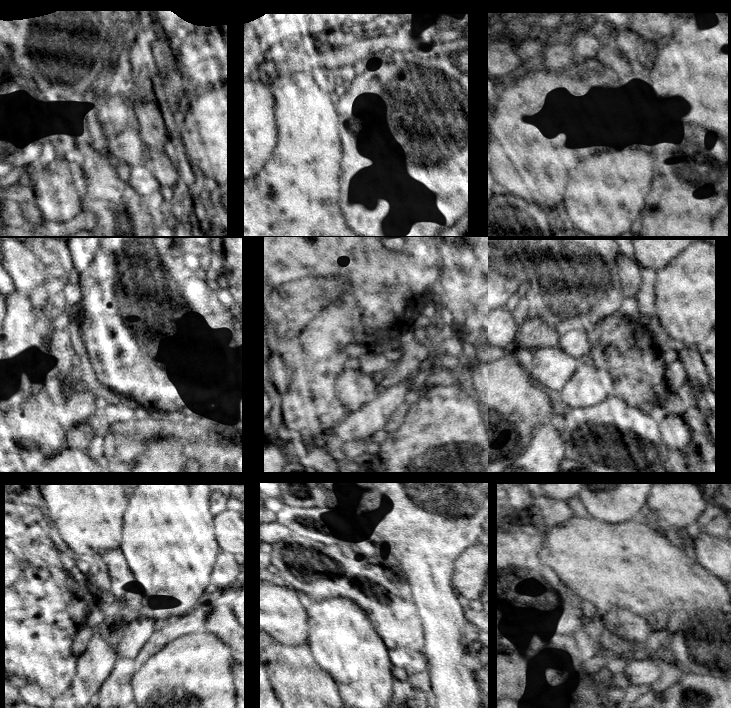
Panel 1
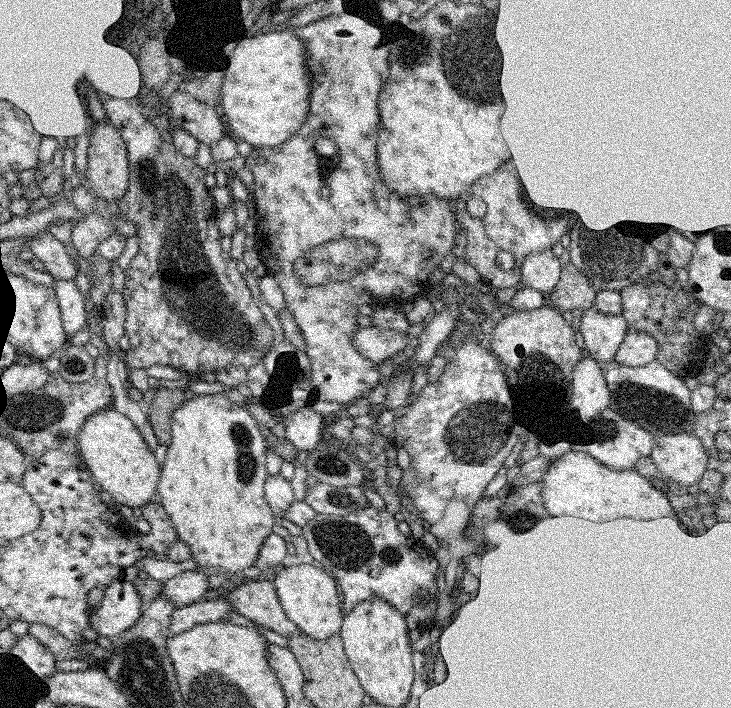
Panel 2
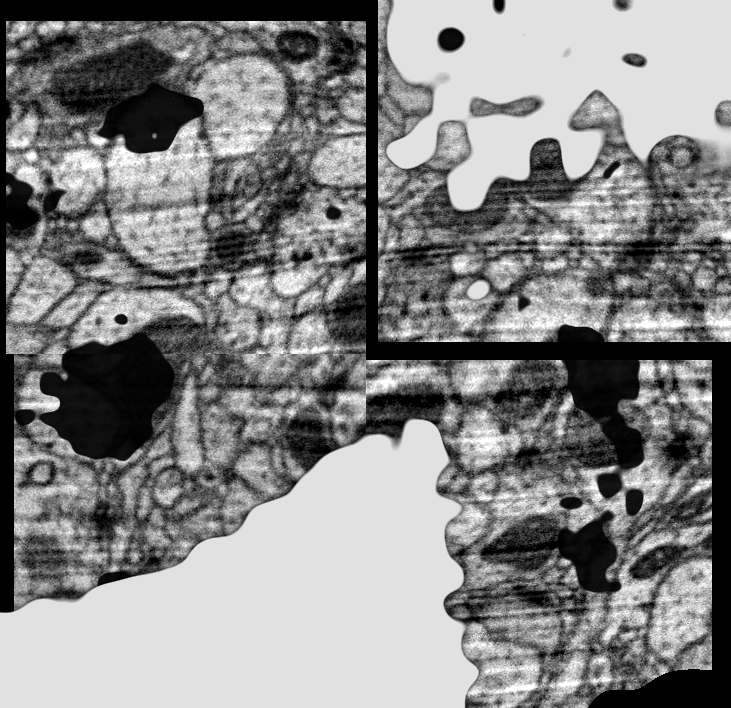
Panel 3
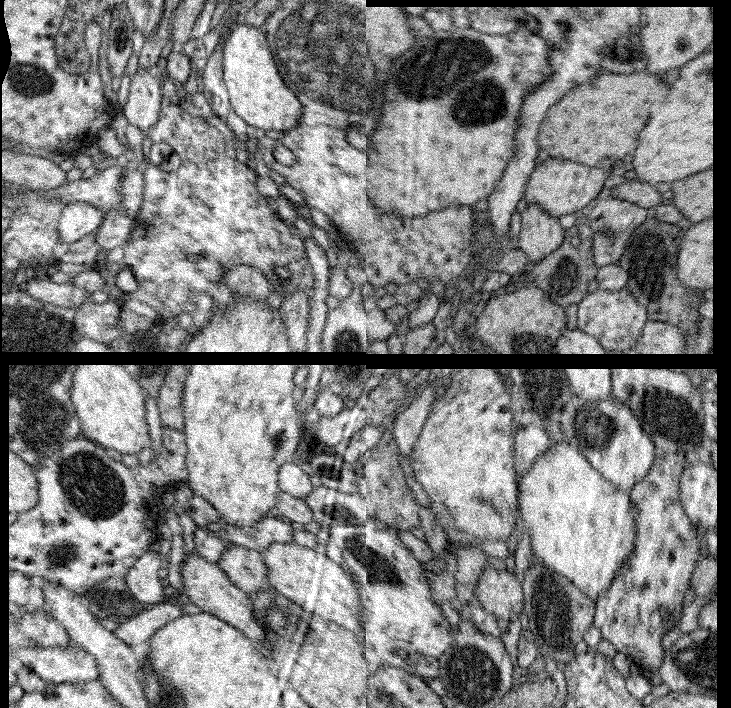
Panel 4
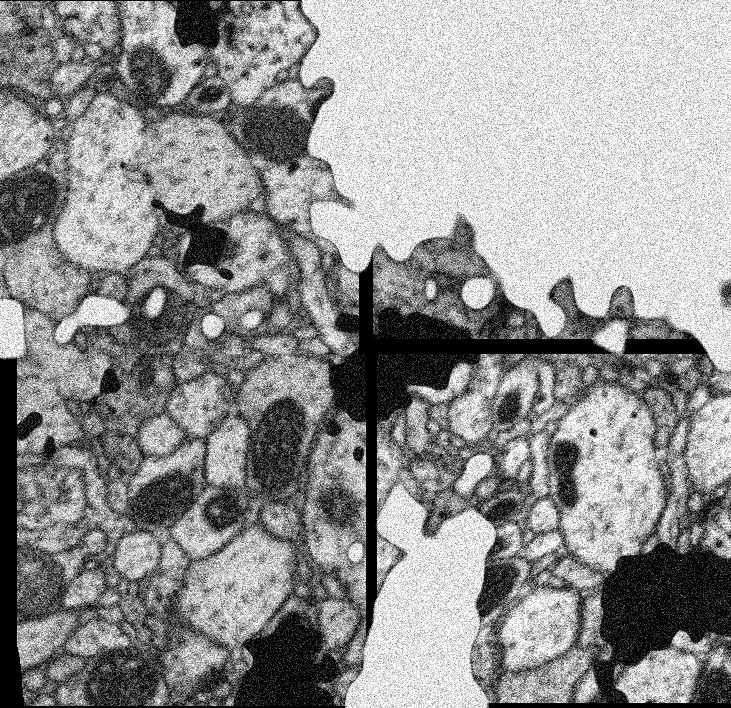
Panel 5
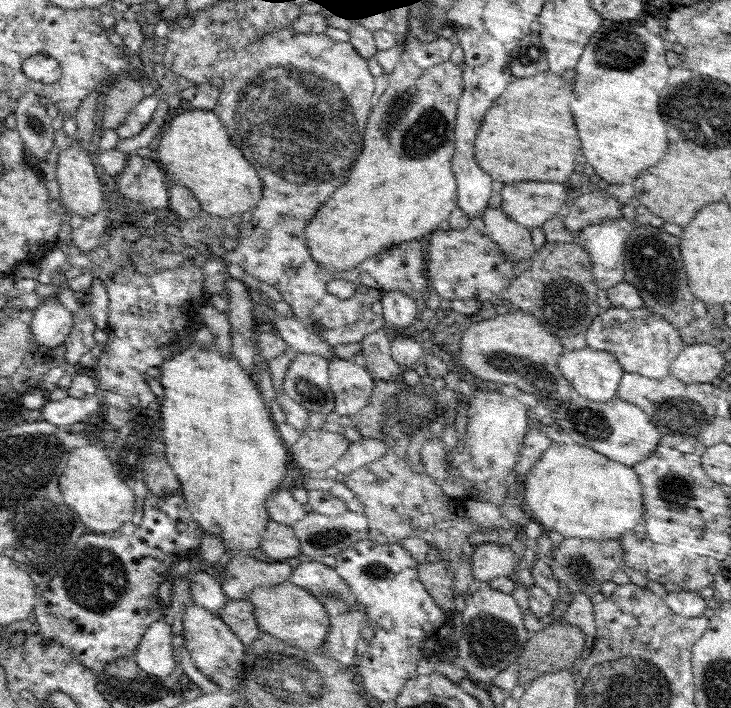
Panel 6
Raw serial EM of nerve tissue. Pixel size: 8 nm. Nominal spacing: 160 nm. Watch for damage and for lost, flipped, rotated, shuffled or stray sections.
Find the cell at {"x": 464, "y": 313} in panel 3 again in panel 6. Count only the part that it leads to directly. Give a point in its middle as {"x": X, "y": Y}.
{"x": 703, "y": 364}

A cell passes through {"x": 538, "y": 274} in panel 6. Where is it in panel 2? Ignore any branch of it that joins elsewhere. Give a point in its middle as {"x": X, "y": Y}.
{"x": 572, "y": 291}

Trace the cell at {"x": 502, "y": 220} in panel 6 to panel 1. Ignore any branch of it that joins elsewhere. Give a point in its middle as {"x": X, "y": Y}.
{"x": 497, "y": 326}

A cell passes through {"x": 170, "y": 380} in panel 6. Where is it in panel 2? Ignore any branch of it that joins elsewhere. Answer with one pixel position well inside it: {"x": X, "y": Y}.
{"x": 212, "y": 486}

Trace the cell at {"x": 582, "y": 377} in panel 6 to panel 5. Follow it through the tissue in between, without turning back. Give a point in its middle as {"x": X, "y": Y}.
{"x": 226, "y": 454}

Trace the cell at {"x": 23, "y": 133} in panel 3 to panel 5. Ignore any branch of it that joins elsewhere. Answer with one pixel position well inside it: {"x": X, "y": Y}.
{"x": 512, "y": 456}

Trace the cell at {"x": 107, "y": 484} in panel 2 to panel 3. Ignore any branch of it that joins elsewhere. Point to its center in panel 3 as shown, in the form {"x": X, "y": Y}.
{"x": 245, "y": 96}

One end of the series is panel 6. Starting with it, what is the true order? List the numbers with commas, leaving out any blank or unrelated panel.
6, 4, 5, 2, 1, 3

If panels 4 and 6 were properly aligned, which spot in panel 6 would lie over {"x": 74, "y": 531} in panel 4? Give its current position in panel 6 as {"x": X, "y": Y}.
{"x": 88, "y": 625}

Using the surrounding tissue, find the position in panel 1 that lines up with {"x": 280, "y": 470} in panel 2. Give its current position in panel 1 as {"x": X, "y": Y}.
{"x": 226, "y": 496}

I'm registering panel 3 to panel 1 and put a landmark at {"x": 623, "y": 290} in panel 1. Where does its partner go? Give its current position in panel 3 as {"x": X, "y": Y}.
{"x": 427, "y": 216}

